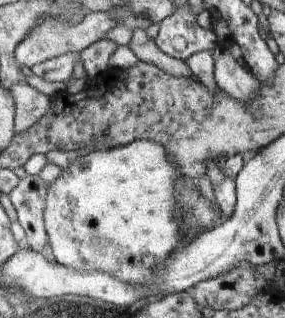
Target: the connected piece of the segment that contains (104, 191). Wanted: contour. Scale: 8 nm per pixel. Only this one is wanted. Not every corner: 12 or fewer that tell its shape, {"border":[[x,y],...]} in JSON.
{"border":[[165,148],[91,151],[46,191],[55,263],[151,283],[177,245]]}

